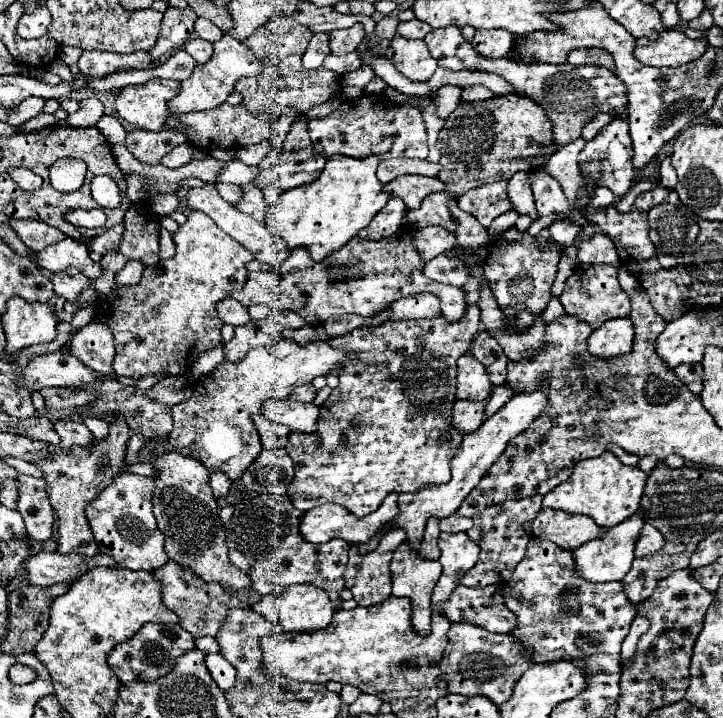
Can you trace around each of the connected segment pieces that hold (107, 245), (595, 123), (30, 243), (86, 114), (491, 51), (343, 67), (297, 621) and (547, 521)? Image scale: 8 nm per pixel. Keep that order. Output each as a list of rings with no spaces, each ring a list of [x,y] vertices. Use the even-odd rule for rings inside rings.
[[[121,221],[121,223],[117,223],[115,227],[107,229],[103,235],[91,239],[91,241],[87,243],[87,247],[89,247],[91,251],[99,253],[99,255],[105,255],[107,251],[113,251],[113,249],[119,247],[121,237],[123,237],[123,231],[125,231],[125,227],[123,227],[123,221]]]
[[[595,113],[593,119],[583,127],[583,139],[589,141],[589,139],[595,137],[595,135],[605,127],[605,125],[609,125],[613,119],[615,119],[615,117],[609,115],[609,113]]]
[[[9,219],[9,225],[17,233],[17,237],[33,251],[41,251],[67,237],[59,229],[55,229],[43,221],[37,221],[37,219]]]
[[[83,99],[79,101],[77,113],[67,117],[67,125],[71,127],[95,127],[95,123],[103,115],[103,103],[99,99]]]
[[[477,31],[471,45],[475,47],[477,55],[485,55],[487,59],[507,57],[513,45],[513,35],[509,31]]]
[[[353,51],[351,55],[343,55],[343,57],[335,57],[335,55],[329,55],[325,61],[323,61],[323,67],[329,69],[329,71],[335,71],[339,75],[343,73],[349,73],[349,71],[355,71],[361,67],[361,59],[359,55]]]
[[[293,585],[275,593],[281,627],[285,631],[317,631],[327,627],[335,609],[323,589]]]
[[[541,509],[533,521],[533,535],[551,541],[561,549],[575,551],[583,543],[601,537],[606,529],[598,526],[593,519],[571,515],[567,511]]]

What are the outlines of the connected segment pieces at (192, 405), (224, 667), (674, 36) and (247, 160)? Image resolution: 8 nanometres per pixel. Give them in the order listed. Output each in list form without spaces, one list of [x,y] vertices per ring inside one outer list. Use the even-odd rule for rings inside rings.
[[[281,339],[271,347],[255,347],[247,353],[247,357],[239,363],[221,363],[211,375],[205,375],[197,381],[195,393],[191,399],[181,401],[173,411],[173,431],[169,435],[169,443],[173,449],[191,449],[191,453],[209,469],[209,471],[223,471],[231,481],[241,479],[245,469],[257,459],[261,451],[261,441],[257,429],[251,421],[253,413],[261,413],[263,401],[267,399],[287,399],[297,385],[307,385],[319,375],[331,373],[331,365],[343,363],[343,359],[353,359],[355,355],[343,355],[343,351],[333,349],[327,341],[315,341],[305,347],[297,345],[291,339]]]
[[[211,653],[205,657],[207,669],[211,671],[215,683],[219,685],[219,689],[229,691],[235,685],[235,667],[221,657],[221,653]]]
[[[669,29],[659,39],[637,39],[635,59],[653,67],[681,67],[699,59],[705,53],[705,39],[689,39],[679,29]]]
[[[263,141],[255,145],[249,145],[243,149],[237,149],[235,151],[235,157],[245,163],[245,165],[259,165],[259,161],[269,153],[271,150],[271,144],[269,141]]]

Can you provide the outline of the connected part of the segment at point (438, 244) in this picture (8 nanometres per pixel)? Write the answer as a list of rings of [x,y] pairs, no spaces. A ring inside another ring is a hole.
[[[441,227],[413,229],[411,237],[415,241],[415,249],[419,251],[423,263],[429,263],[433,257],[451,249],[451,245],[455,245],[455,235],[449,233],[447,229],[443,231]]]

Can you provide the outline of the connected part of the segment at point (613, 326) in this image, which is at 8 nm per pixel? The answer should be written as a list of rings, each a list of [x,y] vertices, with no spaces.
[[[629,317],[609,319],[589,337],[589,351],[597,357],[627,355],[633,347],[633,323]]]

